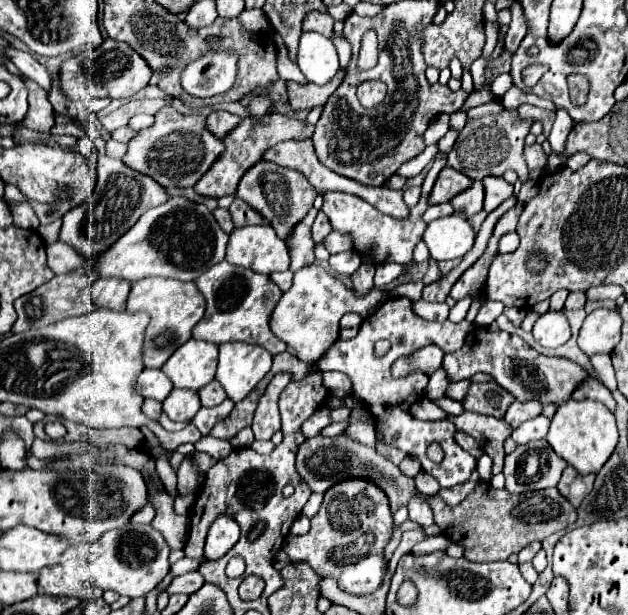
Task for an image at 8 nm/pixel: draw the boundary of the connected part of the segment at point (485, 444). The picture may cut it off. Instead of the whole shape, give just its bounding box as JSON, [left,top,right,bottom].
[446,411,512,475]

